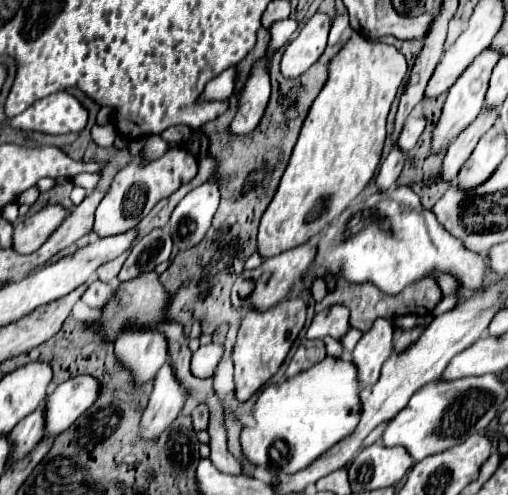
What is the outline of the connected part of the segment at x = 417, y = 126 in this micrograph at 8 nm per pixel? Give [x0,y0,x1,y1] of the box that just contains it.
[396,102,428,152]

